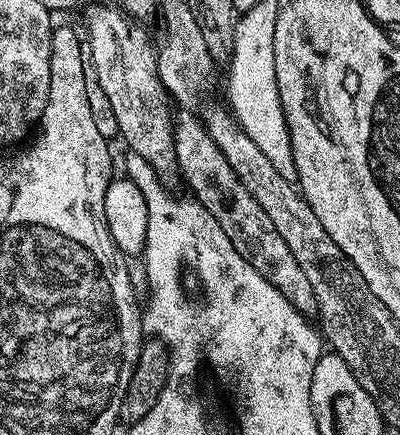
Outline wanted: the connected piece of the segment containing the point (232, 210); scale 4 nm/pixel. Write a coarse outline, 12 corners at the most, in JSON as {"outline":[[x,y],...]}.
{"outline":[[193,110],[178,170],[244,261],[303,316],[316,297],[271,218]]}

